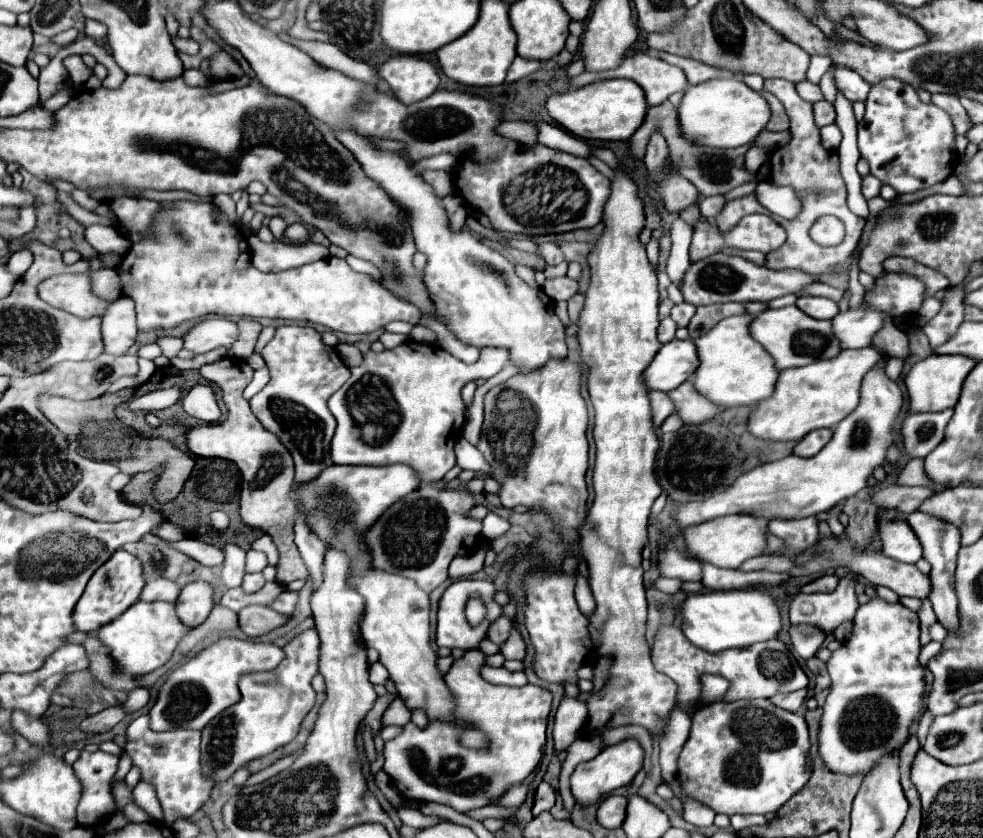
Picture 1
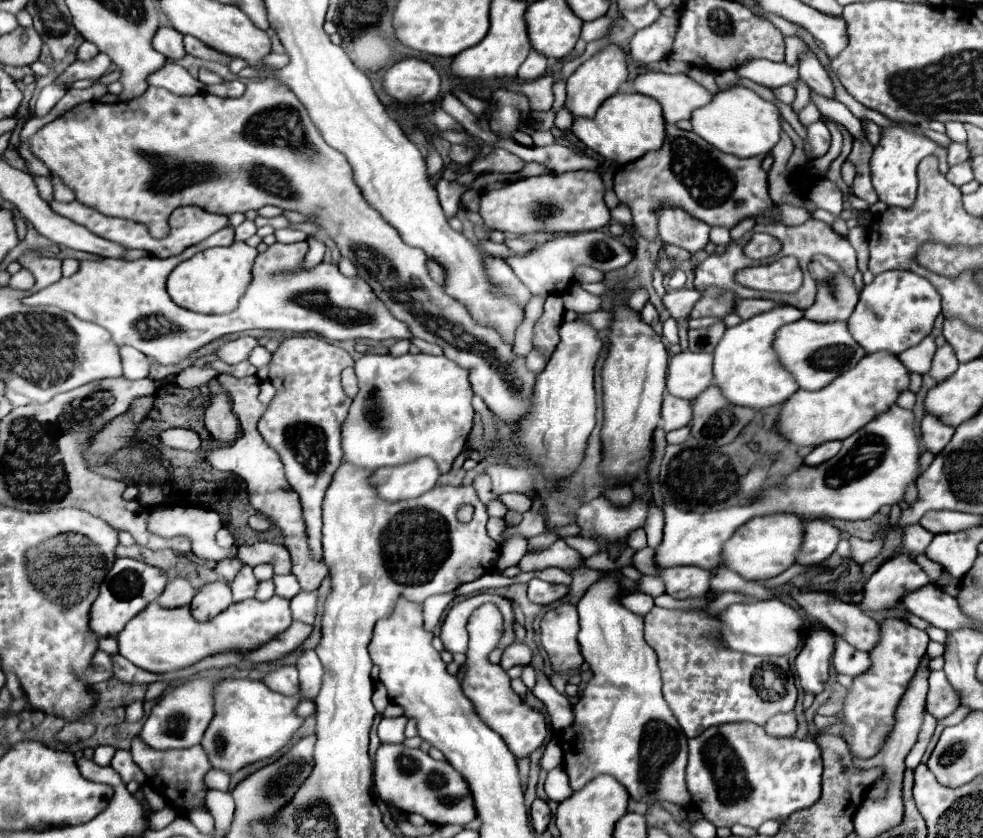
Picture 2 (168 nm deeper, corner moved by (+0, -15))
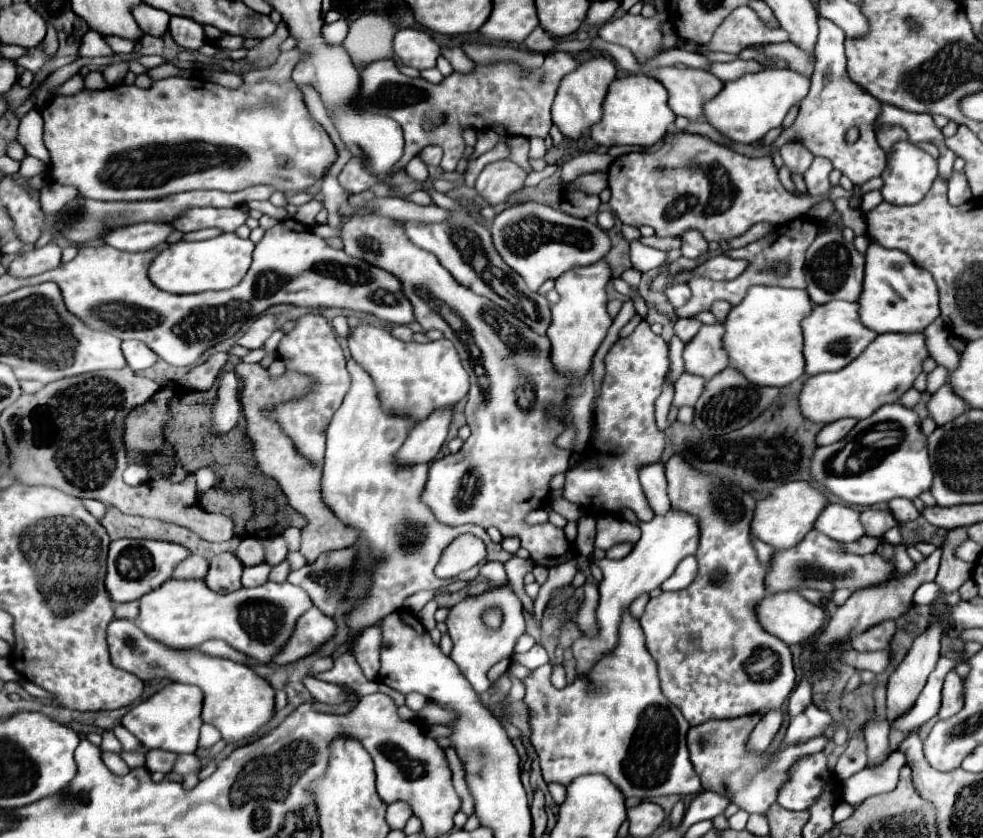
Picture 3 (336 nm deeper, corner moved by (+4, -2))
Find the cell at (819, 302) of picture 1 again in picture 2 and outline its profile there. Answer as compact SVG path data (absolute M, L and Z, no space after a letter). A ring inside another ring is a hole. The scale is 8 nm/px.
M826 256L812 258L810 276L818 284L818 296L816 302L808 310L804 310L804 318L816 322L848 320L858 302L854 282L844 276L834 260Z

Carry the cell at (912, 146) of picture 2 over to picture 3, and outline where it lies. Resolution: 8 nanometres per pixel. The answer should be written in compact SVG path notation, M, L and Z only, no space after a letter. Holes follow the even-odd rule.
M900 141L900 143L894 145L894 149L890 153L888 167L882 173L884 201L894 203L894 205L914 205L928 193L928 189L932 187L936 177L938 177L936 159L930 157L926 151L918 149L916 145L912 145L910 141Z

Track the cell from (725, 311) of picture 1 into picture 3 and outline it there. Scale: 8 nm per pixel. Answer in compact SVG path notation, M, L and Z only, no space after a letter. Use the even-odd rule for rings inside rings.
M678 319L678 321L674 323L674 335L676 335L678 339L682 339L684 343L688 343L688 341L698 333L700 327L702 327L702 323L696 321L696 319Z

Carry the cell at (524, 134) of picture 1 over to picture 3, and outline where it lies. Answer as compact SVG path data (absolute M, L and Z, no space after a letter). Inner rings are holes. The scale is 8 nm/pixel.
M428 145L424 147L418 157L426 163L426 165L440 165L440 159L442 159L442 149L436 147L436 145Z

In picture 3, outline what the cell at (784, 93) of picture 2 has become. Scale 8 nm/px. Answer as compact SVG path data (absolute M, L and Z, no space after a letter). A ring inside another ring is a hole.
M736 59L736 61L730 61L730 63L712 63L708 71L726 83L726 81L738 79L740 75L760 71L760 65L758 65L756 61L742 61L742 59Z

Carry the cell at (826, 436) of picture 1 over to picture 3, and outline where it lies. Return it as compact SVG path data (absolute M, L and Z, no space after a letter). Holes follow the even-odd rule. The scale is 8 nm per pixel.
M838 419L838 421L832 421L828 423L820 433L818 433L818 439L816 443L818 445L832 445L840 439L844 439L848 435L848 431L858 423L858 419Z

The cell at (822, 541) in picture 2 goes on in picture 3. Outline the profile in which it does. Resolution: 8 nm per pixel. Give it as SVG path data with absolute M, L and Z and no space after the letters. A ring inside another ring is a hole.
M830 503L818 517L814 529L844 543L856 541L866 535L864 525L860 523L860 511L842 503Z

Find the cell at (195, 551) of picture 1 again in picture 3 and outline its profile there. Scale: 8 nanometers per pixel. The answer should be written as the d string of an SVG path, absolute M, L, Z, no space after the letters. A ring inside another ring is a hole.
M244 537L240 547L236 549L236 555L240 557L240 561L250 567L250 565L258 565L264 561L264 547L260 545L258 539L254 537Z

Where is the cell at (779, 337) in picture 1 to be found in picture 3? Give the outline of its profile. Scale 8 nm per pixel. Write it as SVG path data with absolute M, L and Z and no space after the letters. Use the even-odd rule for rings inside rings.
M824 303L816 305L812 313L802 321L804 329L804 359L806 359L806 373L818 375L824 371L840 371L852 359L856 359L878 335L876 331L864 327L858 317L858 303Z

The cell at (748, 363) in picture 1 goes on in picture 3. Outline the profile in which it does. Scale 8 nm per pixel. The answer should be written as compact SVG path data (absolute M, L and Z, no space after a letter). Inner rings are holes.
M772 285L750 287L744 301L728 313L724 349L732 365L756 385L784 387L804 373L802 355L802 325L800 321L810 315L814 303L806 291L792 291Z

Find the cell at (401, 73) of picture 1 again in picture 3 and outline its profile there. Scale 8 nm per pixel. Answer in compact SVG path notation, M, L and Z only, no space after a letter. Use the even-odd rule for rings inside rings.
M400 29L394 37L394 53L402 63L422 71L436 67L436 57L440 55L438 43L422 29Z

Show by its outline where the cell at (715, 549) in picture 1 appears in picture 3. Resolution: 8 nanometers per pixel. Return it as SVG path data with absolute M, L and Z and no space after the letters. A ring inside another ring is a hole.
M808 481L784 483L784 487L776 487L776 491L756 503L752 519L752 539L756 537L772 545L774 549L790 549L798 545L808 531L814 529L814 521L818 519L820 511L824 511L826 503L826 495L814 489Z

